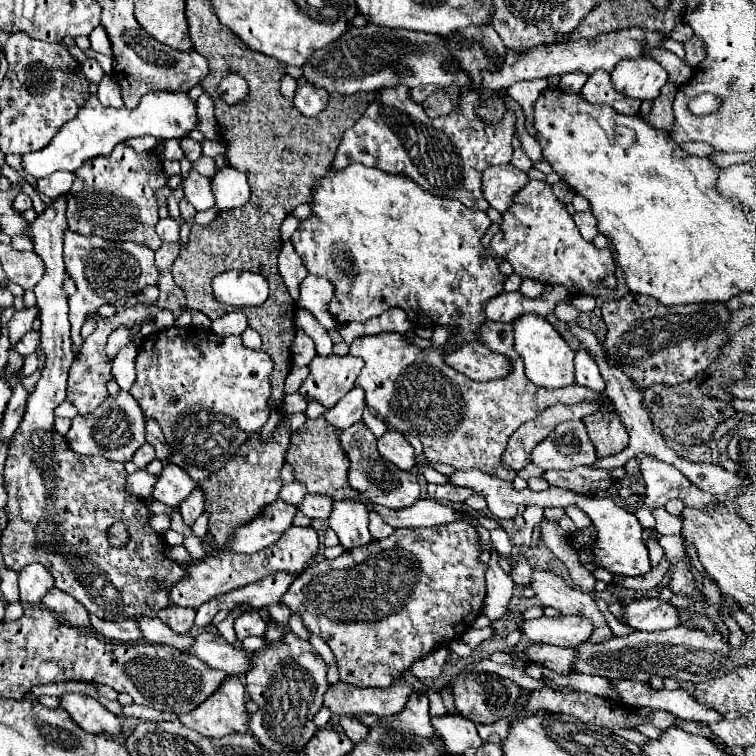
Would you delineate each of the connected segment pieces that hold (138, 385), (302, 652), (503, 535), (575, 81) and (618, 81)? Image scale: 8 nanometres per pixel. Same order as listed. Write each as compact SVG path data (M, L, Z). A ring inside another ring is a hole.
M170 327L148 337L136 357L136 380L129 393L140 405L144 417L156 419L168 443L172 443L172 463L188 471L198 483L212 471L224 467L236 449L256 431L270 415L270 375L272 359L262 349L246 349L238 335L218 337L200 327Z
M294 633L268 643L266 649L254 655L256 671L250 671L246 677L246 689L250 699L258 703L258 711L250 715L250 731L256 741L272 753L302 753L318 729L312 719L320 711L328 689L326 663L308 641L298 639Z
M504 529L492 531L492 545L500 555L510 555L512 553L512 541Z
M576 71L576 73L566 73L566 75L562 75L558 87L560 87L562 91L568 91L568 93L578 93L580 87L586 83L586 79L588 79L588 75L584 75L584 73L580 73L580 71Z
M652 57L622 59L610 73L612 85L618 93L624 93L632 99L656 99L660 87L666 85L668 73Z

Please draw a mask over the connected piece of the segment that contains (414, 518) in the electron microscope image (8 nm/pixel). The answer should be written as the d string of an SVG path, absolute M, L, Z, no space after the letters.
M420 499L412 507L404 507L404 511L388 511L384 507L374 507L374 511L394 529L400 527L436 527L448 525L452 521L464 521L456 509L446 507L434 499Z

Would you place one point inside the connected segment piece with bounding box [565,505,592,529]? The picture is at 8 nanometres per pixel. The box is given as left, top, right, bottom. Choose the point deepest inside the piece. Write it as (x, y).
(581, 520)

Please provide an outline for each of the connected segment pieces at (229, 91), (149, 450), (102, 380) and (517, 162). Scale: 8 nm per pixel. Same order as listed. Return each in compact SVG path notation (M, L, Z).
M238 75L226 77L226 101L238 103L246 95L246 83Z
M144 443L144 447L140 447L140 451L136 451L136 455L132 457L132 461L136 463L138 469L144 469L154 457L156 457L156 455L154 455L154 447L148 445L148 443Z
M136 303L134 307L126 309L124 313L118 313L118 315L112 315L112 317L100 317L96 311L90 311L86 315L86 319L94 319L96 321L96 329L84 341L84 345L80 349L80 357L74 359L74 363L72 363L69 369L66 393L66 399L78 409L80 415L92 413L106 399L106 395L108 395L106 393L106 383L112 379L112 359L108 359L108 353L106 353L108 335L114 329L118 329L118 327L132 329L132 327L138 327L138 325L148 323L148 307Z
M522 147L514 149L512 165L514 165L514 167L518 167L518 169L522 169L522 171L528 171L528 167L532 167L532 161L528 159L528 155L524 153L524 149L522 149Z

